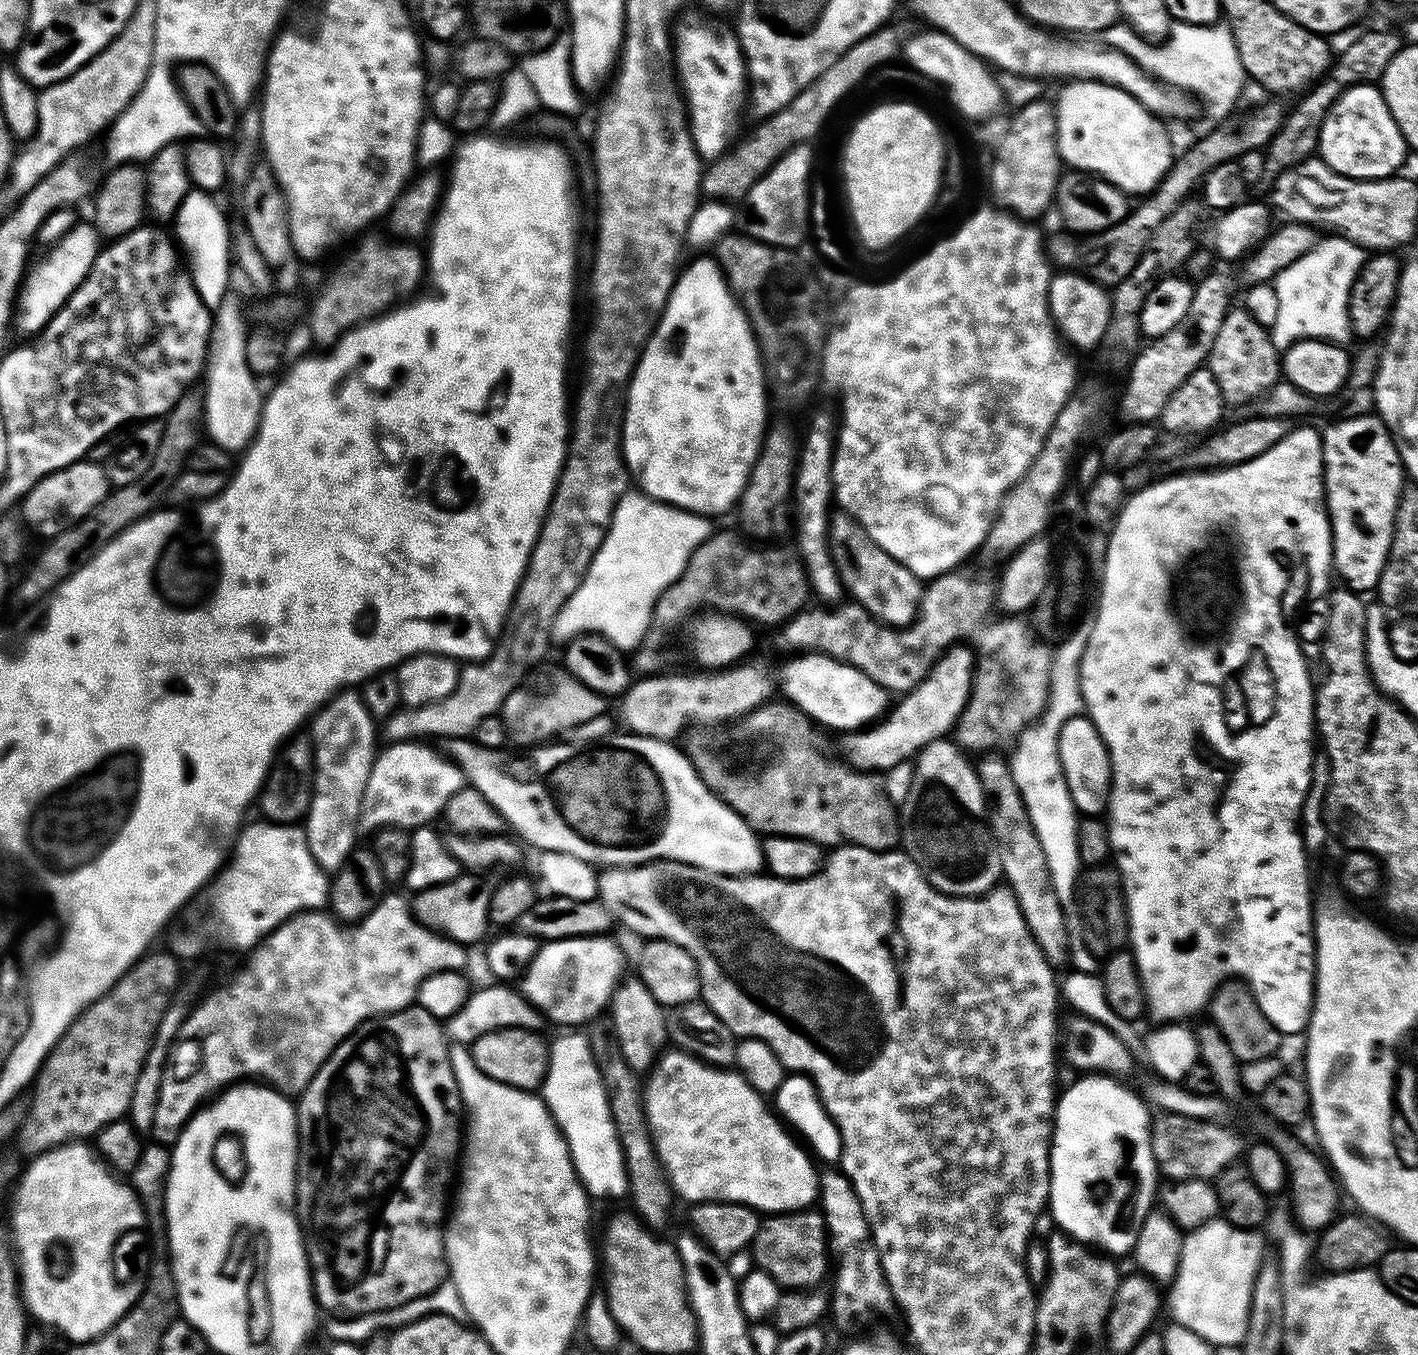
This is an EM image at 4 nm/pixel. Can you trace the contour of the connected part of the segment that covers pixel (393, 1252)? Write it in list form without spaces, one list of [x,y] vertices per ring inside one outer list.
[[[409,1006],[401,1008],[398,1012],[389,1012],[382,1016],[373,1016],[372,1019],[364,1021],[357,1026],[342,1043],[337,1044],[335,1050],[326,1058],[326,1062],[314,1074],[314,1078],[304,1087],[304,1091],[299,1093],[298,1104],[298,1171],[296,1173],[296,1203],[294,1211],[296,1219],[300,1221],[300,1234],[304,1238],[304,1252],[308,1255],[308,1270],[312,1273],[312,1290],[316,1298],[316,1303],[321,1309],[333,1312],[336,1316],[368,1316],[371,1312],[384,1312],[387,1308],[400,1308],[403,1304],[408,1304],[411,1300],[420,1300],[423,1296],[428,1296],[440,1283],[444,1276],[449,1275],[448,1261],[446,1259],[446,1208],[444,1203],[448,1200],[448,1183],[453,1183],[454,1173],[458,1168],[458,1161],[462,1156],[462,1105],[460,1103],[460,1091],[458,1082],[454,1078],[452,1063],[448,1057],[449,1041],[446,1039],[446,1032],[438,1025],[437,1017],[419,1006]]]

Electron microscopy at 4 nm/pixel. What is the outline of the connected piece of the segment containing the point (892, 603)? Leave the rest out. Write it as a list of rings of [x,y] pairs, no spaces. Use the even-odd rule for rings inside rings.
[[[833,515],[830,520],[830,543],[837,553],[848,551],[848,556],[852,559],[839,565],[840,579],[844,582],[847,595],[852,596],[851,599],[873,620],[879,620],[881,624],[890,628],[907,628],[920,613],[920,601],[924,598],[925,585],[905,564],[886,554],[886,550],[882,550],[878,542],[874,542],[874,538],[870,538],[870,534],[866,534],[866,530],[852,516],[839,515]]]

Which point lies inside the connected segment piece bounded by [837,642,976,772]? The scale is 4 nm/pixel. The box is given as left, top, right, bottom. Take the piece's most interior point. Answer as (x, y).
(933, 707)

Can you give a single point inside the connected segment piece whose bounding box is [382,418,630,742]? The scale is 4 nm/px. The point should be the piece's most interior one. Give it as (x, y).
(595, 477)

